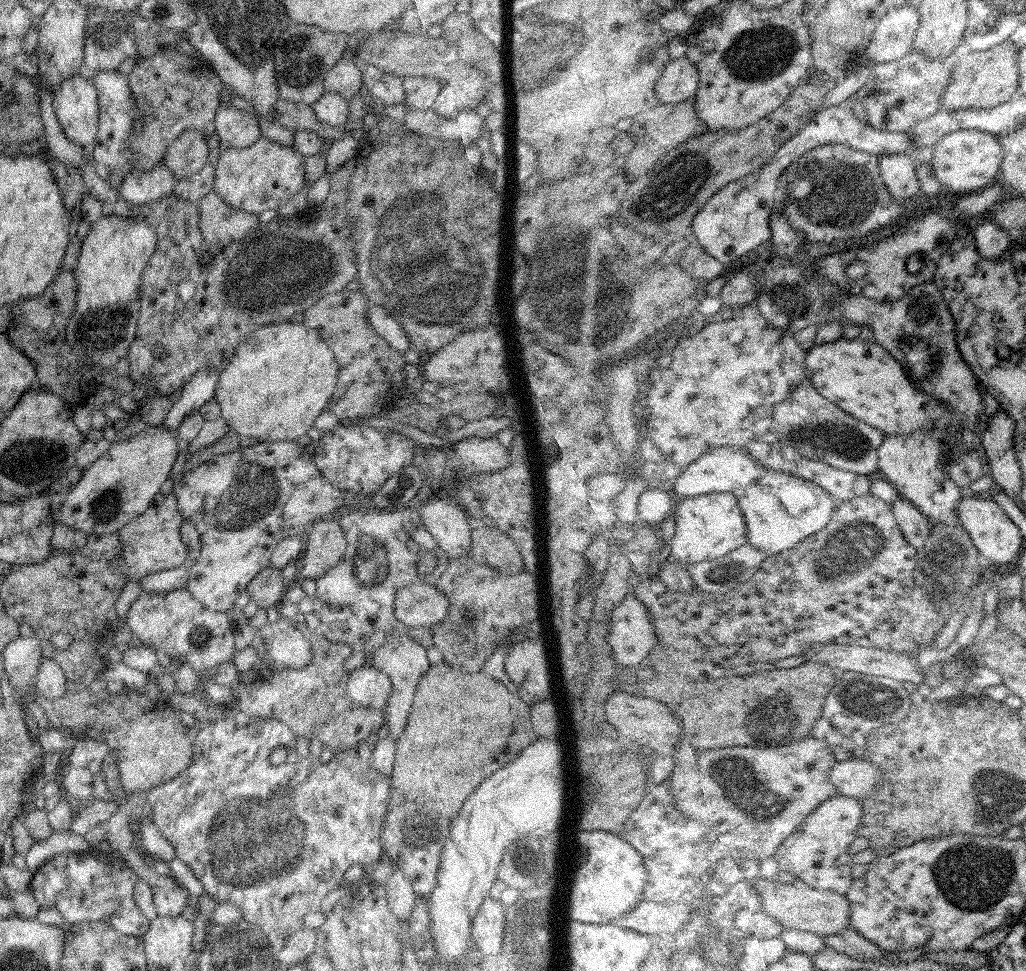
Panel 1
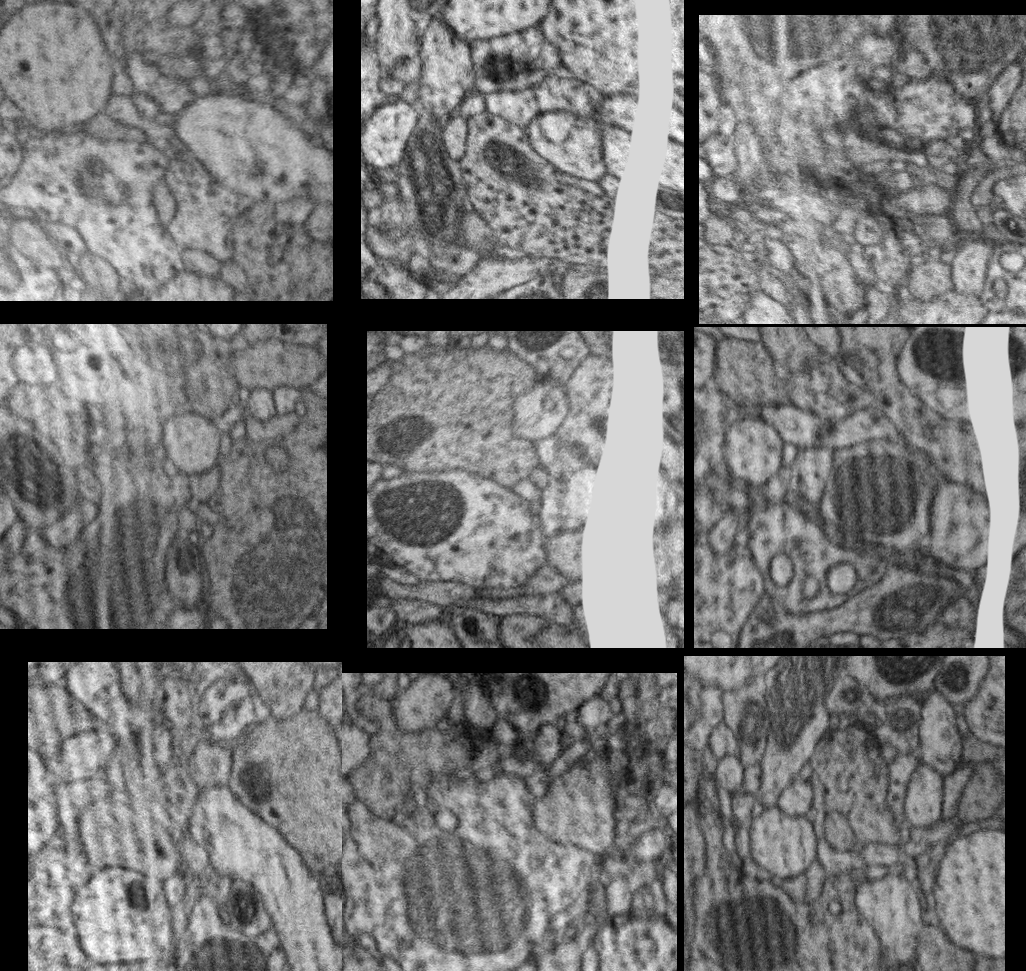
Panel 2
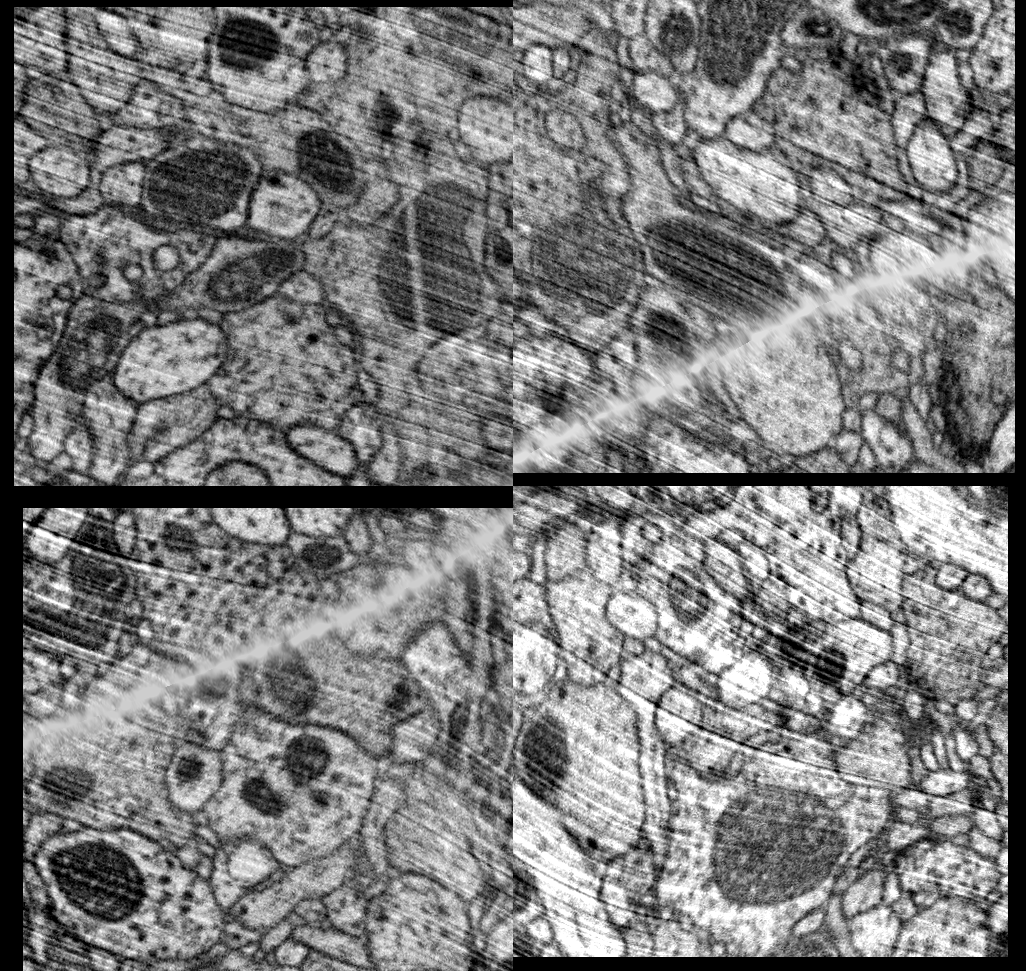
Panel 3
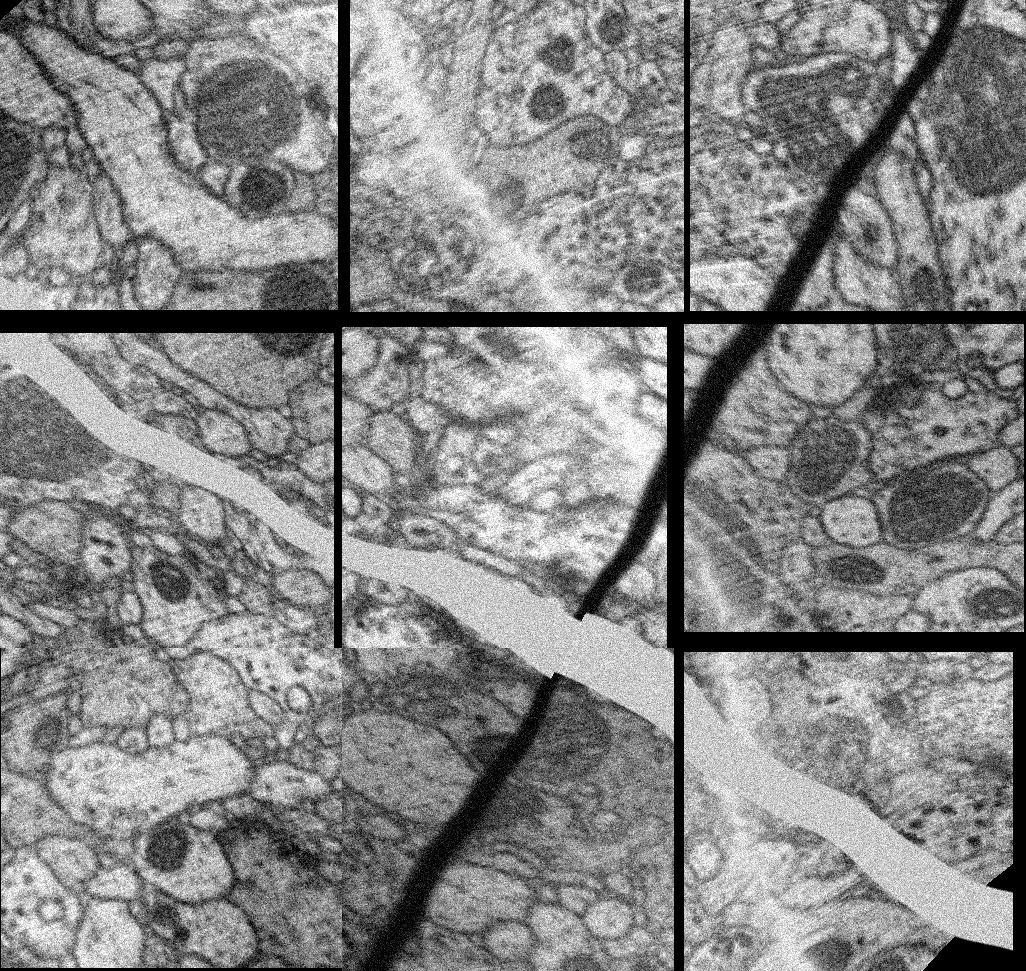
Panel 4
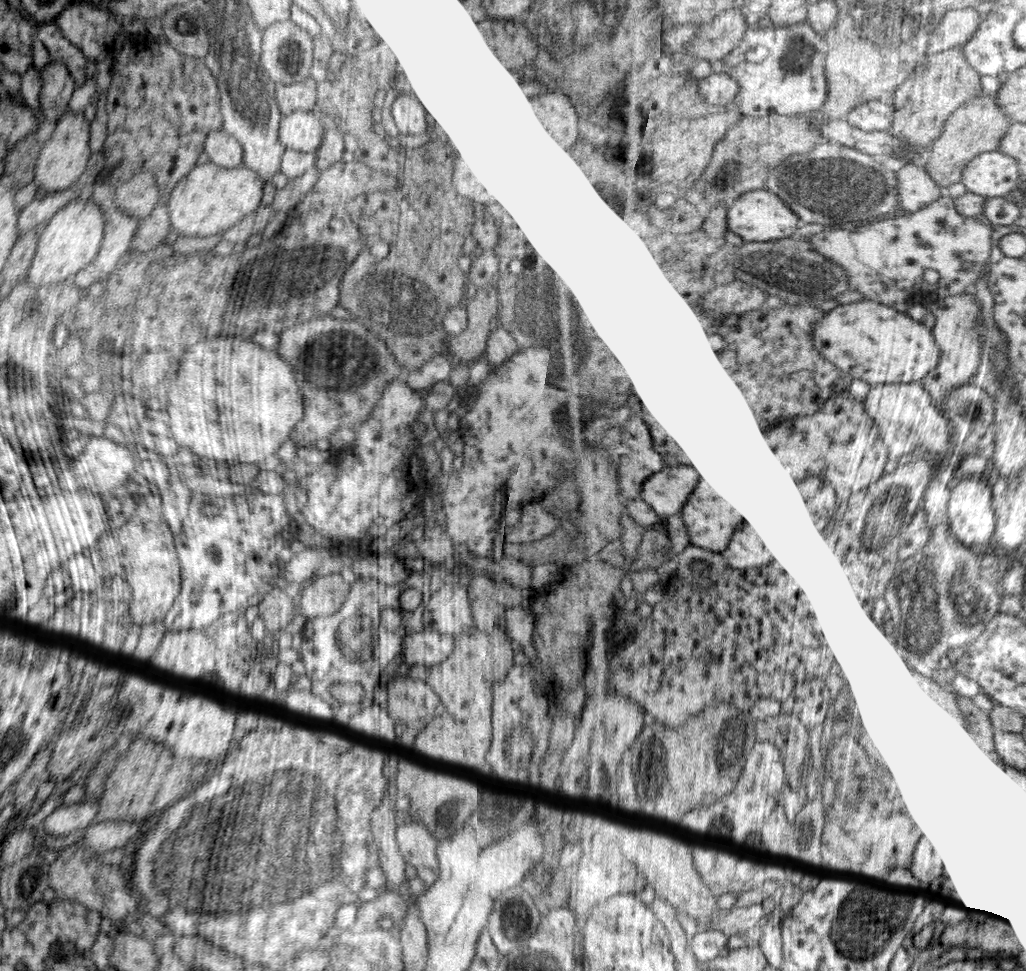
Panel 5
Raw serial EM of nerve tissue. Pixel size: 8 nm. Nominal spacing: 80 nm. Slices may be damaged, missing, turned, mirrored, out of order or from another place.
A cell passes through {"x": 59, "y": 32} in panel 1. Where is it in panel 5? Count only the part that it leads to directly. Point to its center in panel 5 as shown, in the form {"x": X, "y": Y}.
{"x": 56, "y": 87}

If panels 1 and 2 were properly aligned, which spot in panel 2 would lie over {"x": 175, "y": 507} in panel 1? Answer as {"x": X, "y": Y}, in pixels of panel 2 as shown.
{"x": 176, "y": 180}

